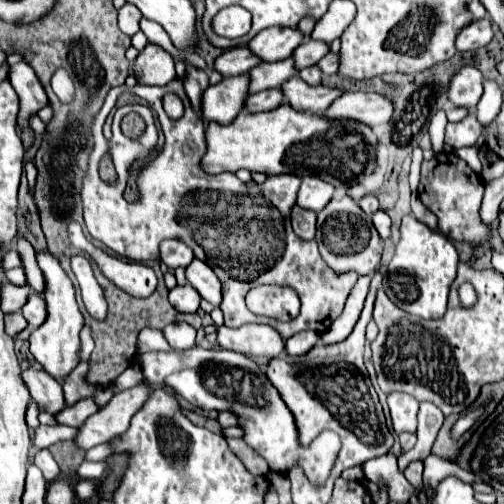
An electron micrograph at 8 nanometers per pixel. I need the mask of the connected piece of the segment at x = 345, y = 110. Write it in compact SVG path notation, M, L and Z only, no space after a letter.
M342 93L332 107L322 111L326 119L354 119L368 127L388 123L392 117L392 103L378 93Z

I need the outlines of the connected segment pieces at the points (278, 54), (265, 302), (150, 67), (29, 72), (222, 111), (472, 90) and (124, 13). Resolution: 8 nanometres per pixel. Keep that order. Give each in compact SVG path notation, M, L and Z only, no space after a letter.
M268 27L260 31L256 37L248 41L248 49L258 59L272 63L280 61L292 55L292 51L304 41L302 33L298 29L286 29L286 27Z
M260 285L246 295L246 305L256 315L266 315L276 321L290 321L300 311L300 299L288 287Z
M148 43L132 65L134 77L144 85L168 85L174 77L174 59L168 51L158 45Z
M26 61L12 65L8 79L12 81L12 87L14 87L14 91L18 93L18 99L20 99L18 125L22 129L22 143L24 143L24 147L30 147L34 137L32 137L32 129L28 125L28 117L30 117L30 113L36 113L38 109L48 105L48 97L44 93L42 83L38 81L34 69Z
M248 75L224 77L218 85L210 85L202 95L202 119L214 123L232 123L244 109L248 97Z
M462 67L450 81L450 101L456 107L474 109L482 97L482 77L476 67Z
M126 3L122 9L118 9L118 23L120 23L120 29L126 35L132 35L132 33L140 31L140 27L138 27L140 19L142 19L142 15L140 15L140 11L134 5Z

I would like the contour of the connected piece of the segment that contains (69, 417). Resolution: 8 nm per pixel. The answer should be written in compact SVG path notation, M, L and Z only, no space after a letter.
M86 397L70 407L64 407L64 411L58 411L54 415L54 419L60 425L70 425L70 427L80 427L80 423L84 423L92 413L96 413L100 407L96 405L96 401L92 397Z

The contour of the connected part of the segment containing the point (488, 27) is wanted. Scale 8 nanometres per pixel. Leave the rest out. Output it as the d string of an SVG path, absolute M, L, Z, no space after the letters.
M478 19L464 27L456 37L456 49L458 51L474 51L490 43L494 31L490 19Z

